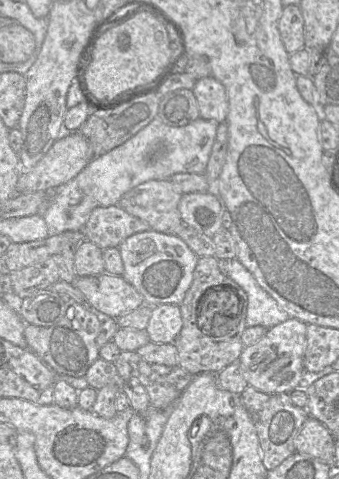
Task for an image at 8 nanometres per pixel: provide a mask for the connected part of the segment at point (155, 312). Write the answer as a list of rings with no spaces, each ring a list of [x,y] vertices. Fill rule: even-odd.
[[[162,304],[152,307],[152,314],[145,329],[153,343],[173,343],[182,329],[179,305]]]

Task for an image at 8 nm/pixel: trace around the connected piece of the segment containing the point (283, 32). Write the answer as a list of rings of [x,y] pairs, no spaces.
[[[290,4],[283,7],[278,21],[278,29],[286,51],[292,54],[304,45],[304,19],[299,5]]]

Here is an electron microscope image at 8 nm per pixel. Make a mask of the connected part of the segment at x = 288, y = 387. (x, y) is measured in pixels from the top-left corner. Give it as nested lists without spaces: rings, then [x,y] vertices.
[[[295,318],[271,327],[255,344],[244,347],[239,362],[249,386],[264,393],[290,393],[298,388],[304,369],[307,324]]]

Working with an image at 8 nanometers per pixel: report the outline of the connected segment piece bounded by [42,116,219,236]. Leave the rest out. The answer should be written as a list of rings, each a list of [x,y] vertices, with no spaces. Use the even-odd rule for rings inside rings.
[[[156,116],[133,137],[95,157],[75,178],[53,191],[53,200],[42,215],[48,236],[65,231],[83,233],[95,208],[119,204],[124,194],[144,182],[169,180],[178,173],[205,173],[218,125],[216,121],[198,118],[185,126],[173,127]]]

